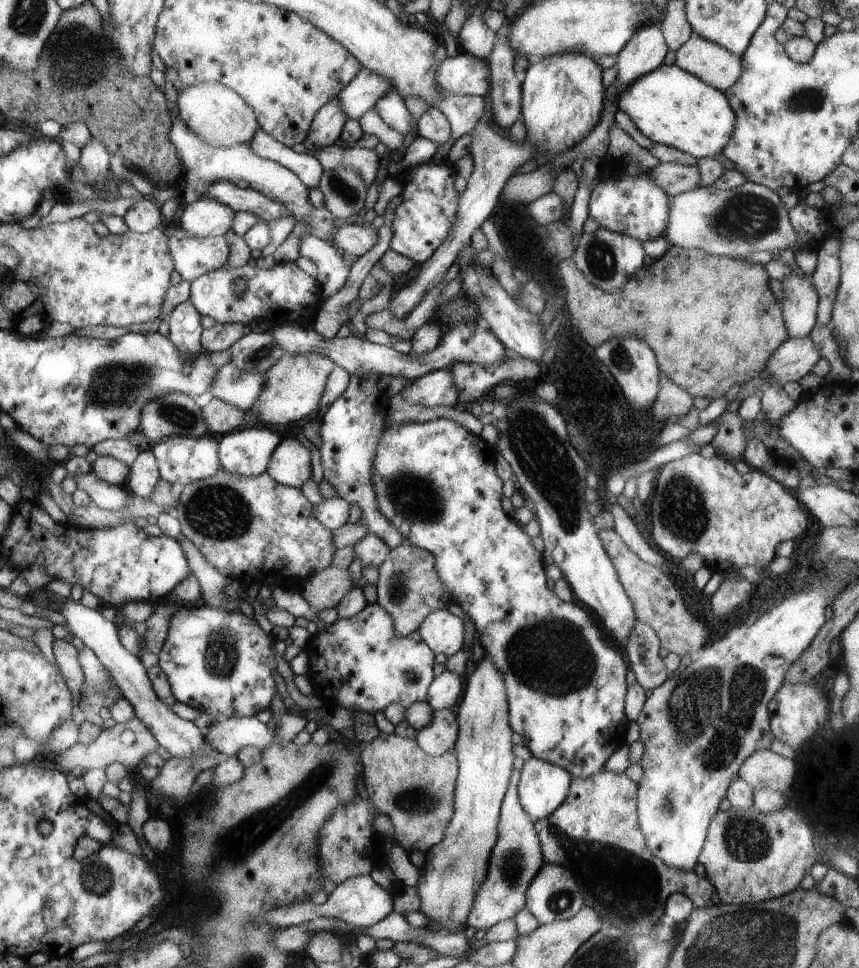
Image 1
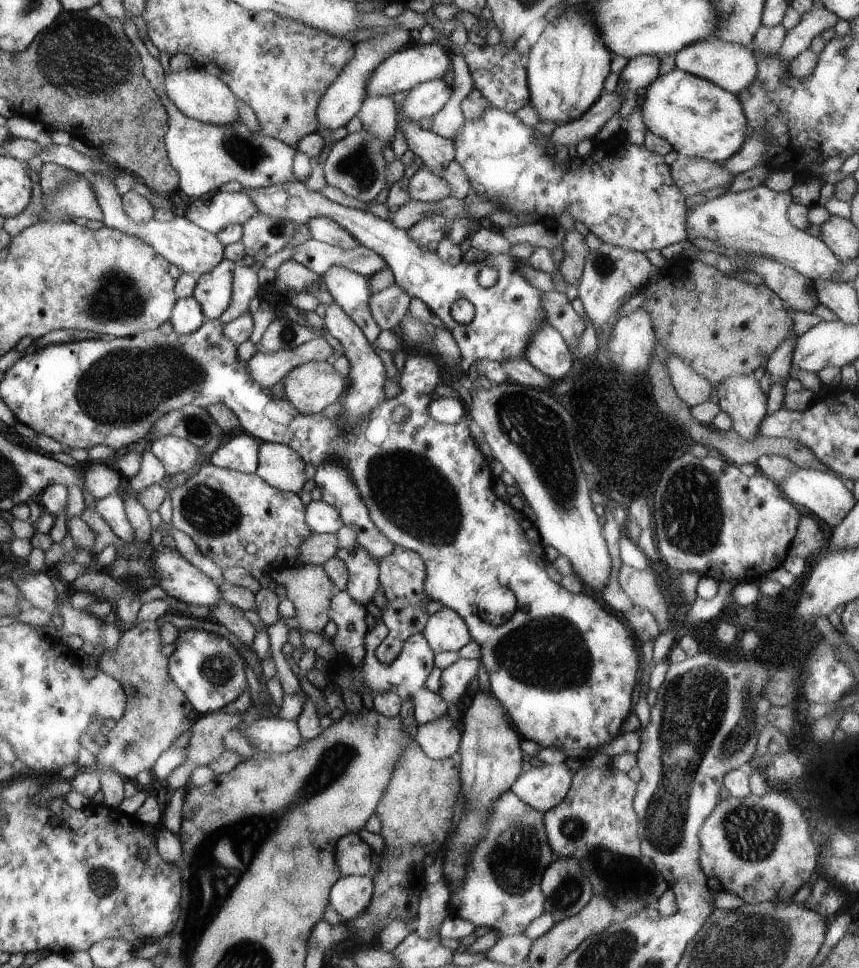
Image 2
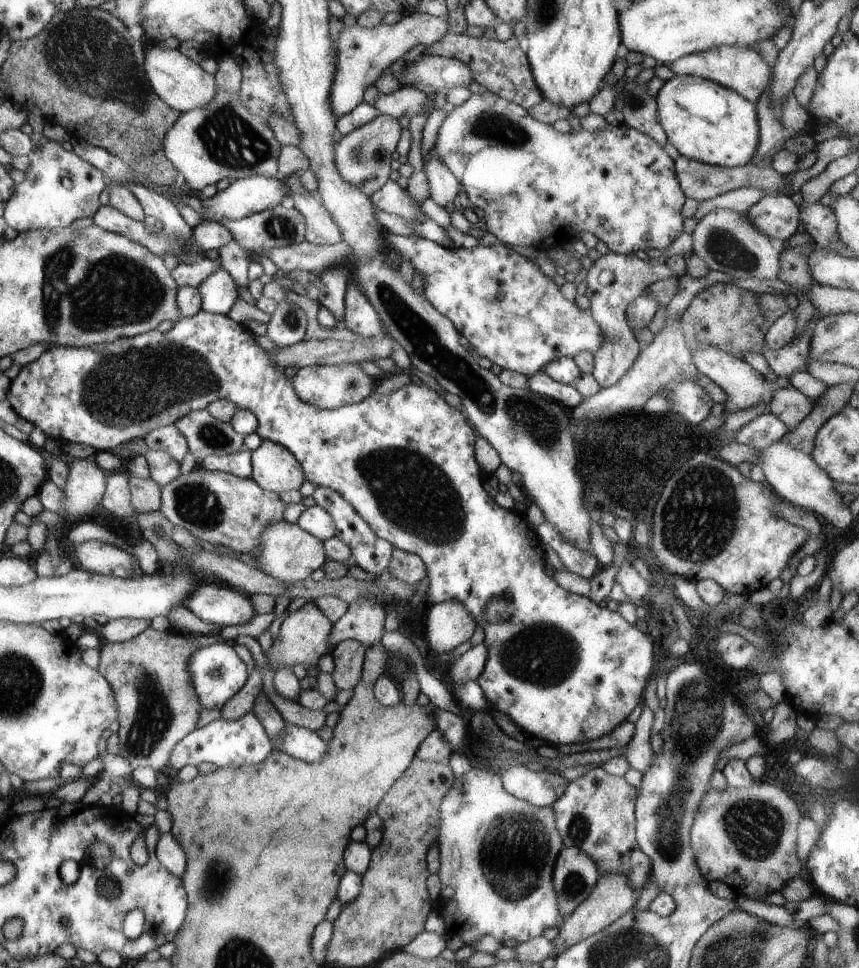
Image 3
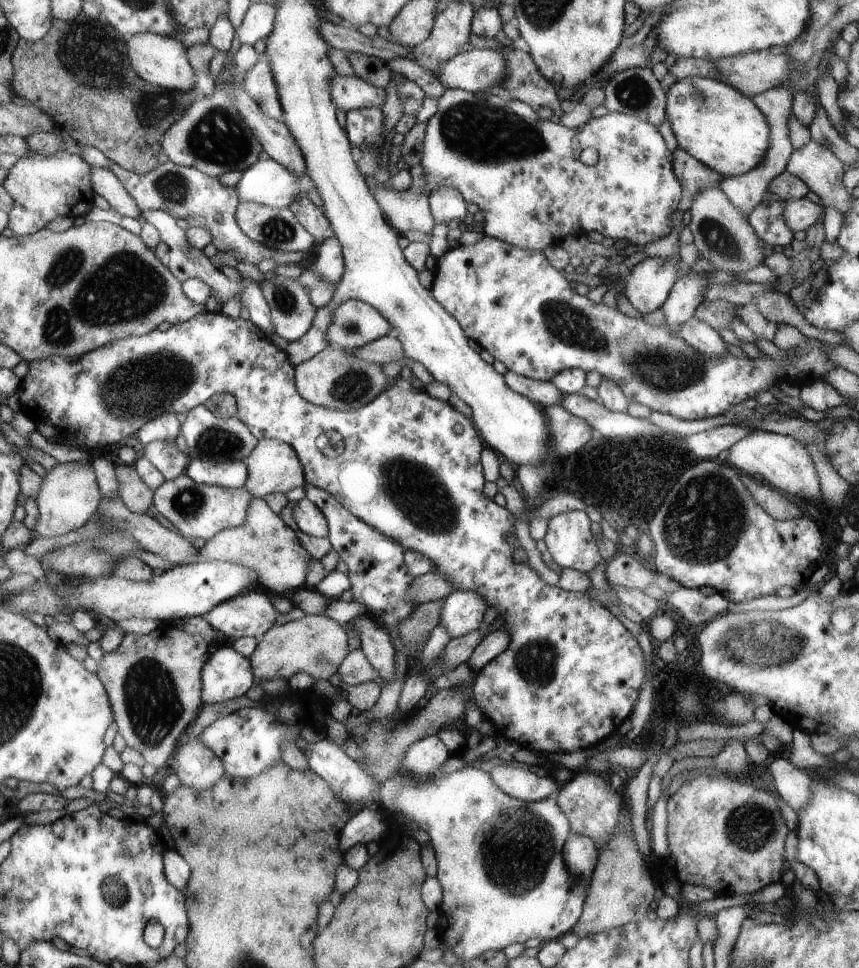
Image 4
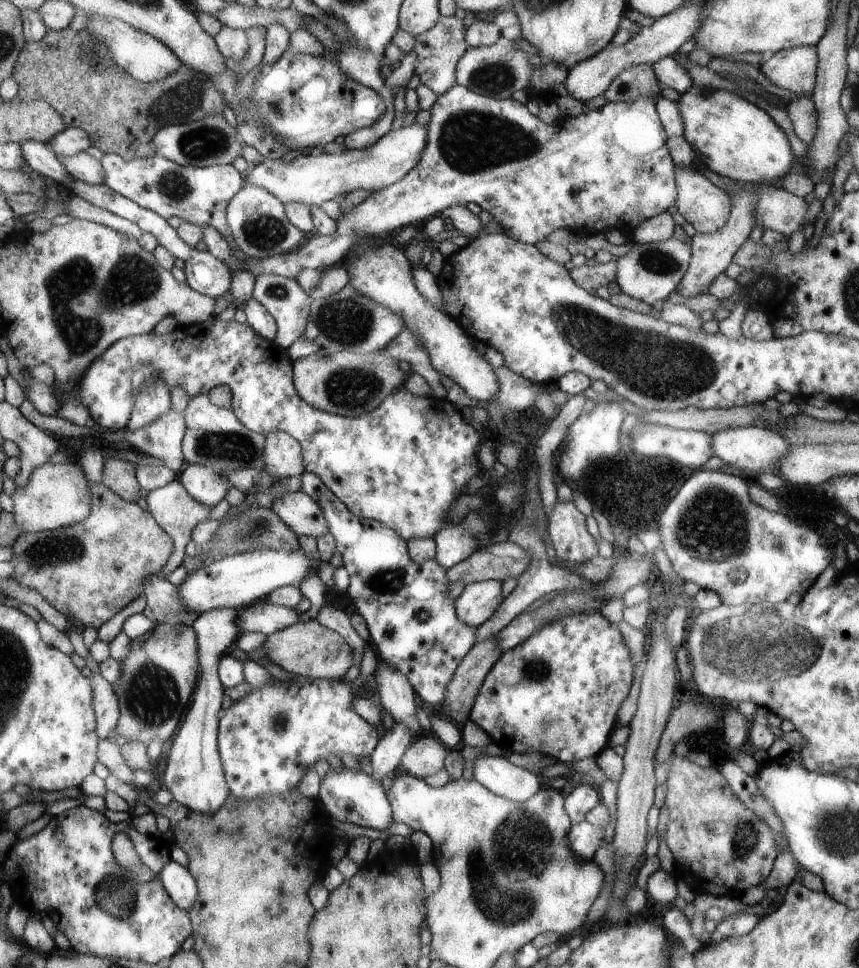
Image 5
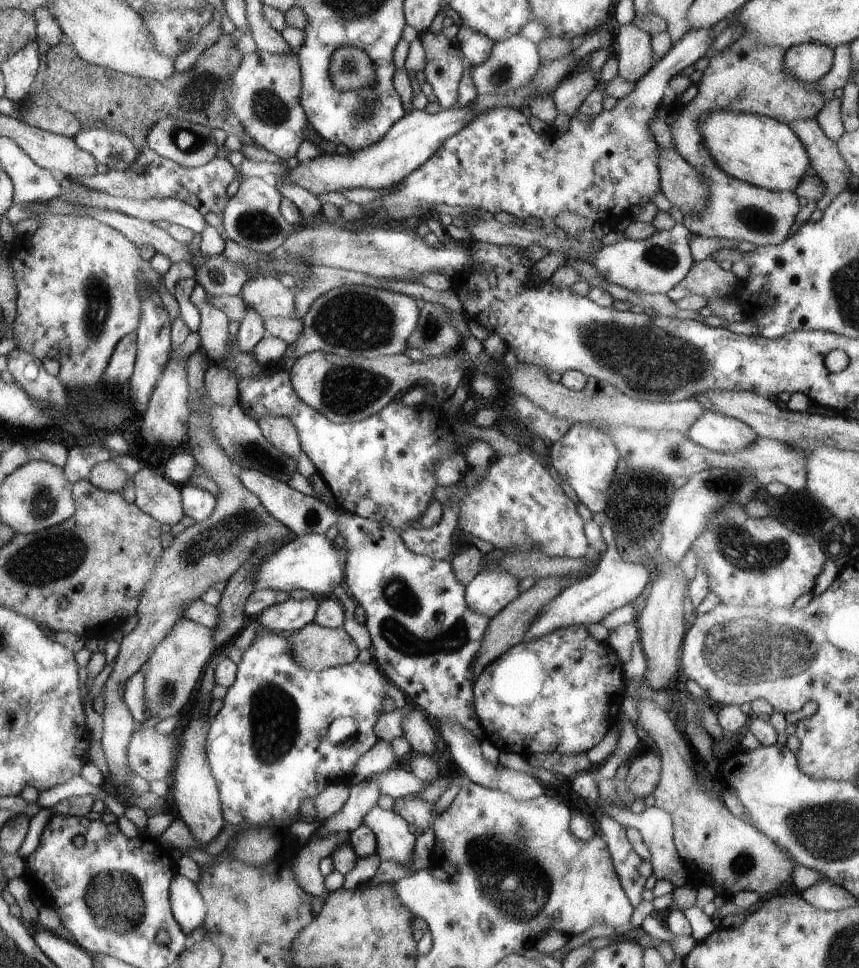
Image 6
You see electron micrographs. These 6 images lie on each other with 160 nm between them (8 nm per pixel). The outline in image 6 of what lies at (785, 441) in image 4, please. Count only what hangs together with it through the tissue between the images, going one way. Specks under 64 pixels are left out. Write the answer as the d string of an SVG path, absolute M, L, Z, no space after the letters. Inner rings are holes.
M706 411L686 432L687 437L709 451L733 453L750 447L759 437L741 420Z

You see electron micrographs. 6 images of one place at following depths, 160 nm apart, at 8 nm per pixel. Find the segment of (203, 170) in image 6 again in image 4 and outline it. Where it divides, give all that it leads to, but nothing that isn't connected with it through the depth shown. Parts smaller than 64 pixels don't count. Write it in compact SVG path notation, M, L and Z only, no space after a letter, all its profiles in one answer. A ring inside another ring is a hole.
M80 145L79 155L94 169L111 170L142 212L148 209L160 209L171 214L175 219L184 218L190 227L205 228L211 234L211 243L217 250L234 260L258 265L262 260L269 258L277 265L297 265L304 258L308 258L308 251L283 251L264 246L264 243L260 244L248 238L236 220L237 206L241 203L236 189L223 186L219 177L208 176L192 167L181 167L170 160L156 167L154 171L139 175L110 160L96 147L88 145Z

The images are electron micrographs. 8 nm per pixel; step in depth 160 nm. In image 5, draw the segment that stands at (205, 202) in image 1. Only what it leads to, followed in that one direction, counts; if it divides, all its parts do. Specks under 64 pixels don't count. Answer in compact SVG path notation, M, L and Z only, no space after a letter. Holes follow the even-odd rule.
M417 122L388 131L378 142L364 150L348 149L341 154L323 153L317 157L300 155L288 162L264 159L245 176L245 184L261 187L284 204L302 203L319 207L326 200L339 200L346 193L358 189L374 192L404 178L420 160L427 139L427 127Z

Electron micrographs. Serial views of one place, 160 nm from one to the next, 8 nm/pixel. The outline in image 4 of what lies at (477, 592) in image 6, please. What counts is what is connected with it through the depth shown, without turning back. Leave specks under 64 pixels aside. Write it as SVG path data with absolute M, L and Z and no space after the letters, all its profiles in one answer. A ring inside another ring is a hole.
M454 589L448 596L445 596L443 601L439 624L445 627L445 631L452 639L478 630L484 622L483 614L488 606L476 593Z

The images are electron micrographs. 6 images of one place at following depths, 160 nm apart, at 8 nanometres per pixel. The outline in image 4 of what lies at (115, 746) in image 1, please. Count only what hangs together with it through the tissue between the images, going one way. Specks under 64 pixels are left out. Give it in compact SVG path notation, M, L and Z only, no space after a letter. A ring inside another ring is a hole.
M166 624L145 635L126 633L120 646L104 653L98 664L97 675L103 681L114 708L117 732L123 736L128 747L136 749L146 763L153 764L159 771L168 767L171 758L179 751L180 736L186 736L200 714L204 704L203 698L200 698L200 670L208 659L208 644L203 637Z

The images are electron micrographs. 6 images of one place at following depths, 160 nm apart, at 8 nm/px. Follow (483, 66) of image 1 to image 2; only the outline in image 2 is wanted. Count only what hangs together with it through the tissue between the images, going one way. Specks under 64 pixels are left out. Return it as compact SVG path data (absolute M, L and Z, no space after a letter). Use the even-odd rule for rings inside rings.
M441 78L423 82L408 92L406 100L398 110L398 116L406 115L415 121L432 117L444 108L453 89L454 84L450 86Z

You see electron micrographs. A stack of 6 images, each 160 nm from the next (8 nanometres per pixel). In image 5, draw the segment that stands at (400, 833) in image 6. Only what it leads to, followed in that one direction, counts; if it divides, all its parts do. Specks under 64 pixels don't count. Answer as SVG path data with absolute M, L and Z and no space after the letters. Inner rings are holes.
M344 766L340 772L330 770L321 779L318 801L326 811L327 819L340 823L353 823L364 828L384 830L393 823L391 804L380 781L364 771L355 771Z

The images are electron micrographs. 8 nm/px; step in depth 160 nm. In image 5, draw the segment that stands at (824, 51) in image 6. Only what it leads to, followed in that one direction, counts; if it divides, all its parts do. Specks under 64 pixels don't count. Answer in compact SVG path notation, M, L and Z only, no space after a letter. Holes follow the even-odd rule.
M799 46L771 53L758 69L778 88L790 90L798 97L810 97L815 89L818 53L810 46Z

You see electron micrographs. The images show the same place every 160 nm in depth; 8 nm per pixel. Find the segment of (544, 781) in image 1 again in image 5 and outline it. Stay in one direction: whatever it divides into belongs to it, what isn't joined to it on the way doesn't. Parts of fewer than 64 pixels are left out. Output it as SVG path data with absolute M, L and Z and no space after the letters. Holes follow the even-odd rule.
M484 756L476 759L473 777L494 794L516 802L524 802L531 799L542 788L536 773L517 767L514 763L502 757Z

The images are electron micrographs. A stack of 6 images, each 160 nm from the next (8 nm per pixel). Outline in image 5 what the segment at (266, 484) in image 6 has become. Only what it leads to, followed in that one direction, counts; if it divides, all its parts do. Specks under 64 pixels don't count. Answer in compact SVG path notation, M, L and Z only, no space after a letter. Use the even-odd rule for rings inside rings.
M302 490L288 492L271 508L296 534L318 538L329 532L320 505Z

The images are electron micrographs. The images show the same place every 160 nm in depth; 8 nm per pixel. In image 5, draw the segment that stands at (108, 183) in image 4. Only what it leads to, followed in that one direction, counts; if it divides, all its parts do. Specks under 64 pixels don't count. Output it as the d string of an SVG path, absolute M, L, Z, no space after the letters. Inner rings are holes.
M80 151L69 157L58 157L70 176L89 185L104 185L105 170L102 161Z

